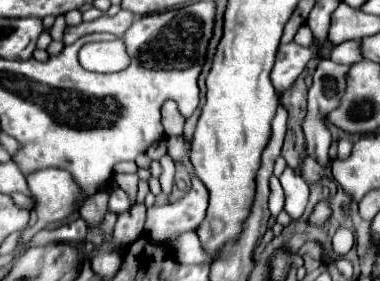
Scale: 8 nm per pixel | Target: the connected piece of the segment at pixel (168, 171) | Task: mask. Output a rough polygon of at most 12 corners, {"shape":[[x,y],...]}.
{"shape":[[170,156],[160,158],[162,192],[170,194],[174,184],[174,162]]}

